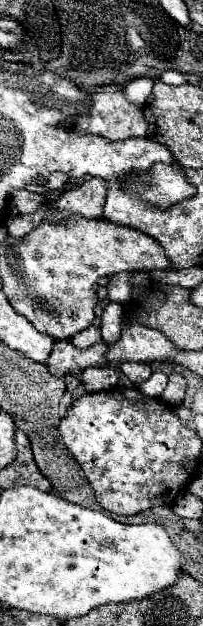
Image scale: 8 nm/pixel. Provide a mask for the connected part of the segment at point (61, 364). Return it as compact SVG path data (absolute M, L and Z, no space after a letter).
M60 340L54 344L52 354L48 358L48 368L50 374L54 376L66 376L70 372L84 370L88 366L104 366L104 354L106 354L108 344L94 344L86 350L74 348L72 342Z

